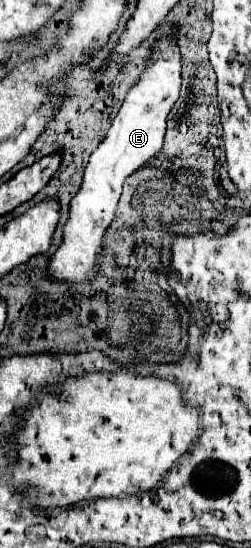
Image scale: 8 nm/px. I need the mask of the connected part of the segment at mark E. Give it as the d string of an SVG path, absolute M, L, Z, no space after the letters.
M173 34L157 40L153 46L153 62L147 64L145 72L137 84L129 90L119 114L113 118L113 124L105 140L91 154L89 164L83 174L83 184L73 196L69 206L69 218L63 226L63 242L57 252L47 262L47 278L57 282L85 282L95 272L97 254L107 228L111 226L121 196L121 188L127 176L147 166L161 148L165 138L165 120L173 104L179 98L181 88L181 54L173 42Z

